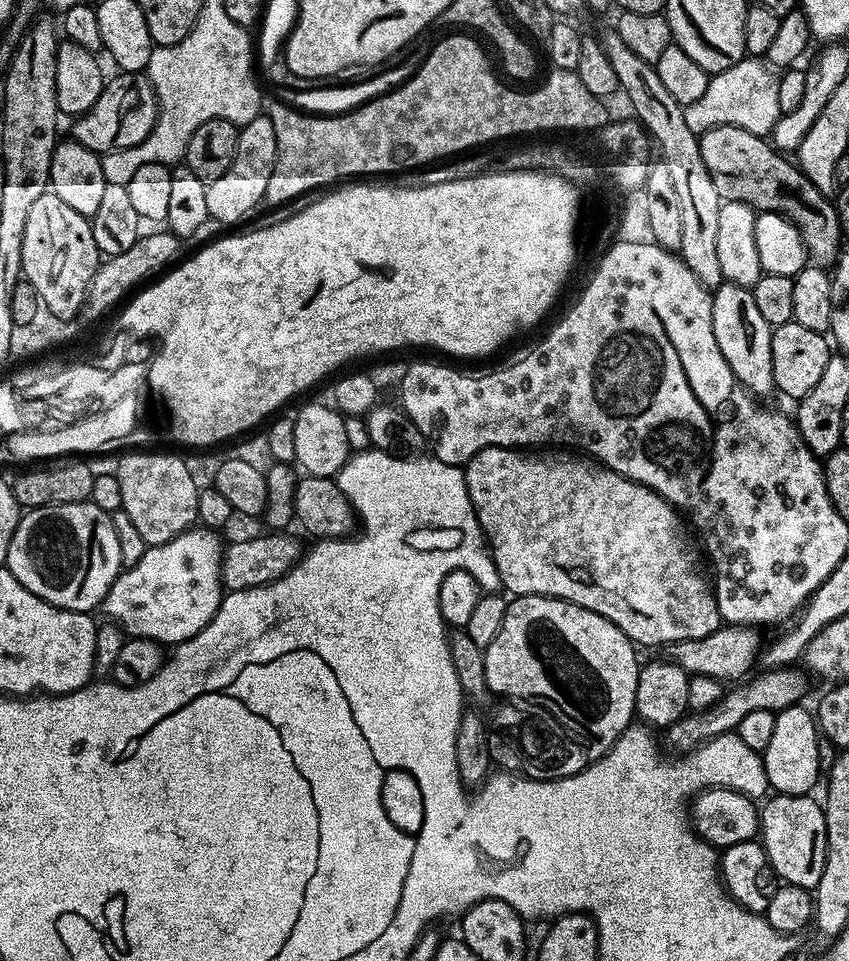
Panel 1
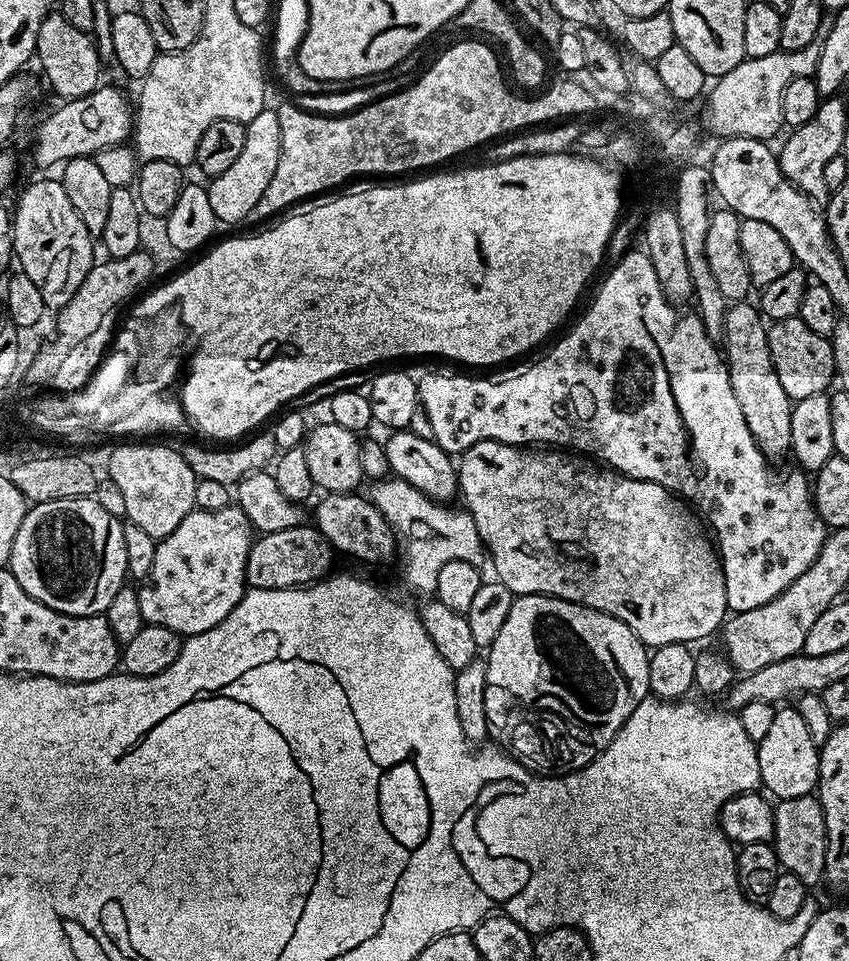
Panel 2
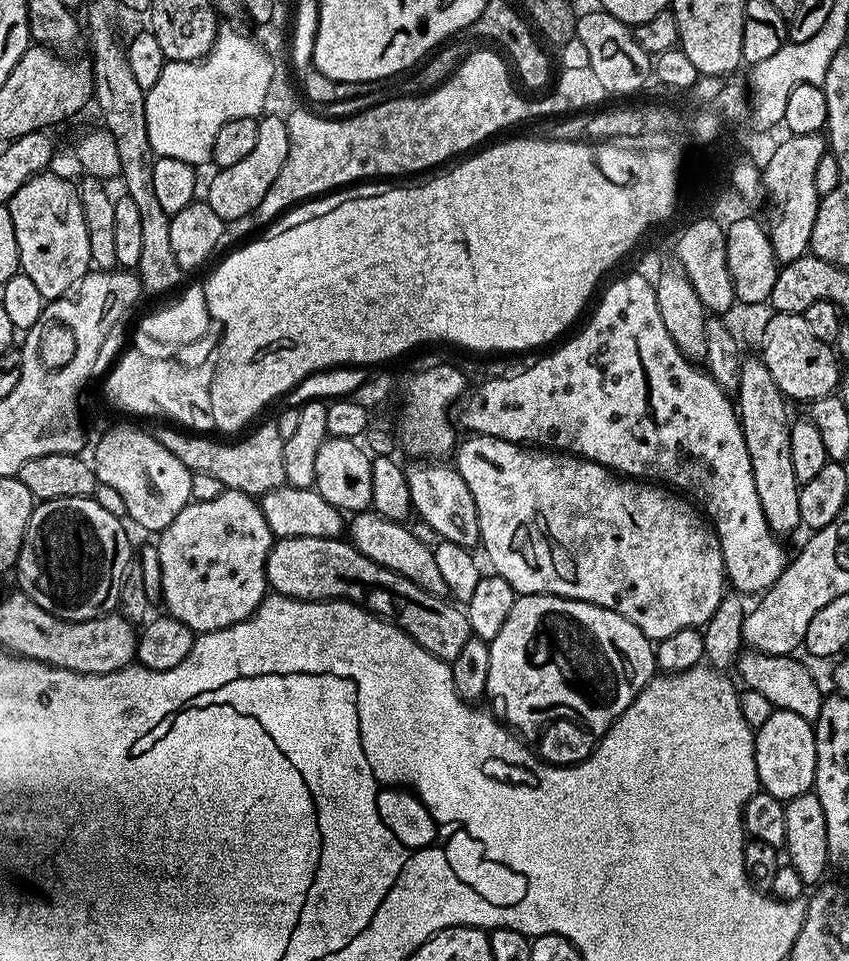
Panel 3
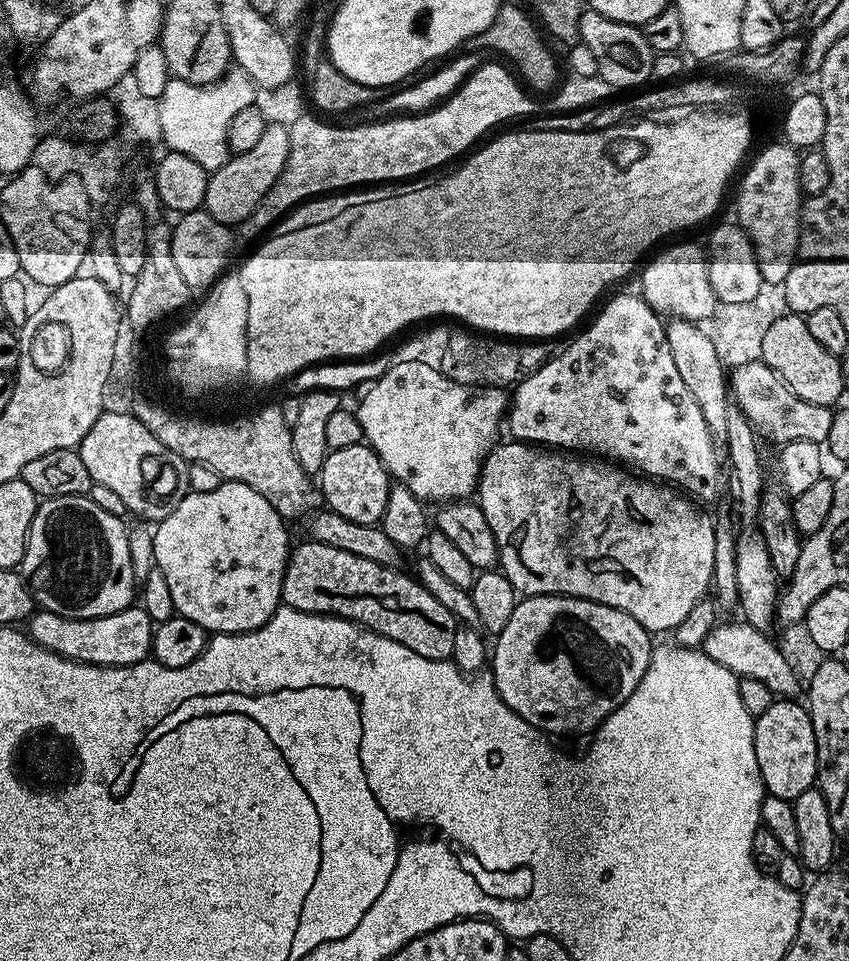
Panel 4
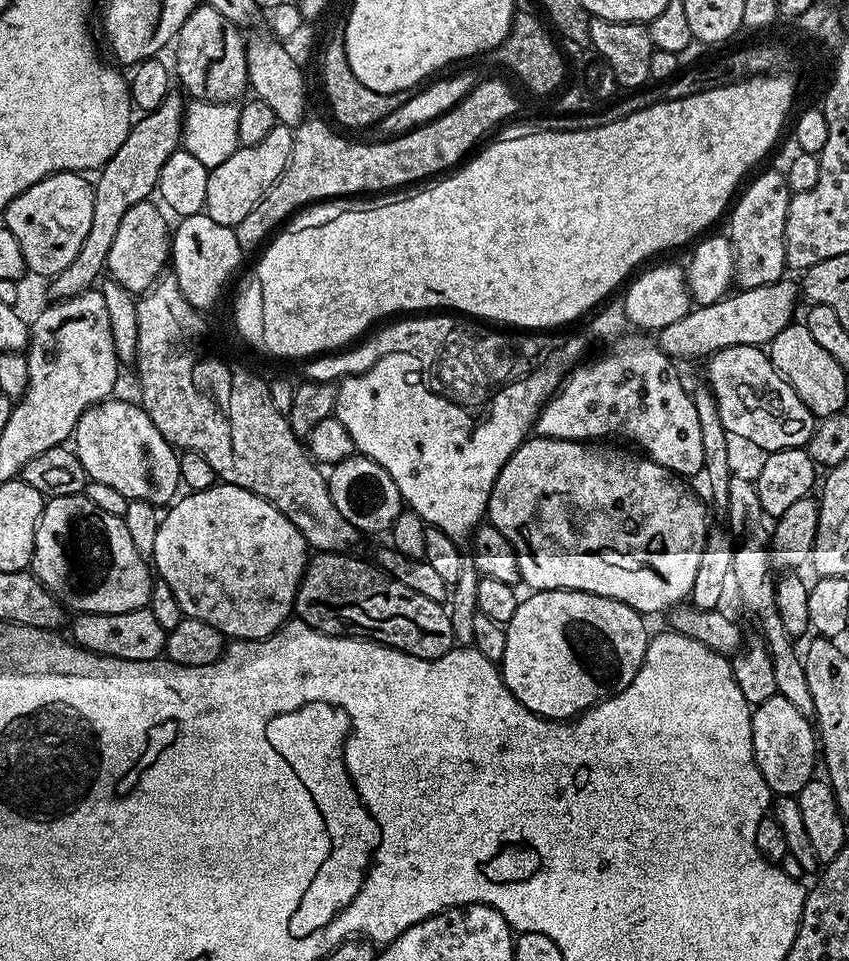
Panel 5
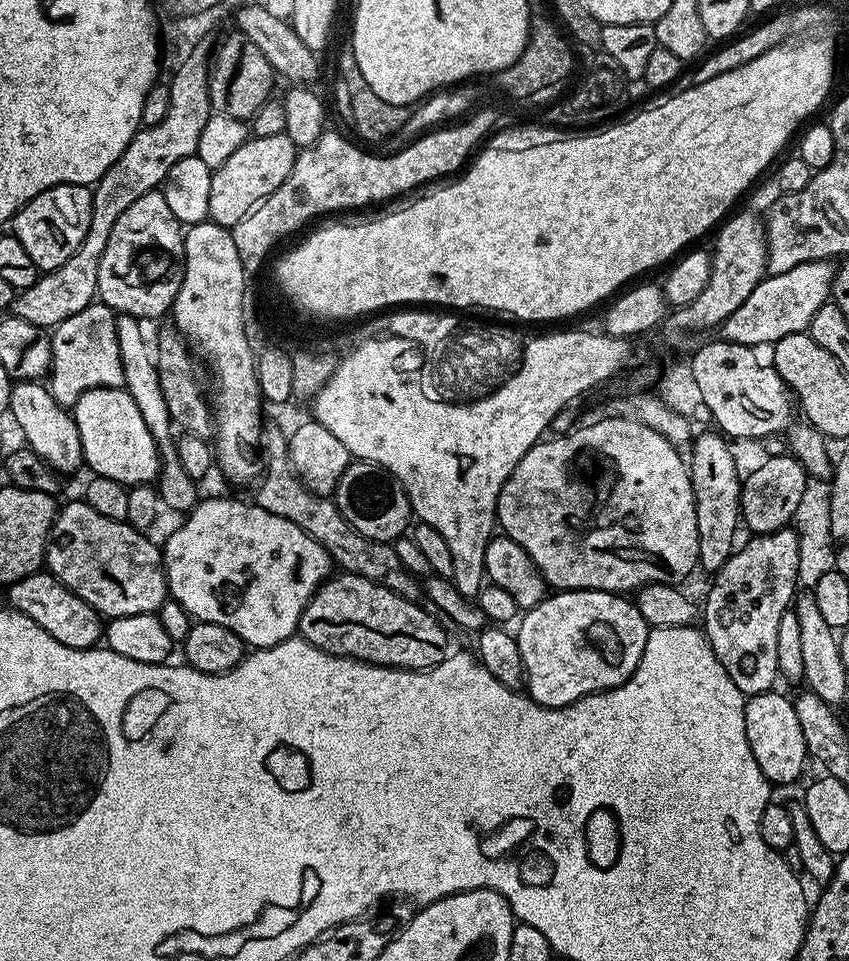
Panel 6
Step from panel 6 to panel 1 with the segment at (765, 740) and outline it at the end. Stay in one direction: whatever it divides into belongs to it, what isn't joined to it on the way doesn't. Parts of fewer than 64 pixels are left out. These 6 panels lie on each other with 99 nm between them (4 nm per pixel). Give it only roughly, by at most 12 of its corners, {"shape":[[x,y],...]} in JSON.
{"shape":[[776,713],[763,752],[768,787],[807,796],[822,776],[816,717]]}

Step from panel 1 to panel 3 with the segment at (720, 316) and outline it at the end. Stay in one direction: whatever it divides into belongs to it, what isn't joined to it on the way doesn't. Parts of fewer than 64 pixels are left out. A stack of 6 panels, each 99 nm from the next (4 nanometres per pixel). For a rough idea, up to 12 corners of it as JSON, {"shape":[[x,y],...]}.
{"shape":[[745,359],[740,429],[769,530],[801,527],[789,401]]}

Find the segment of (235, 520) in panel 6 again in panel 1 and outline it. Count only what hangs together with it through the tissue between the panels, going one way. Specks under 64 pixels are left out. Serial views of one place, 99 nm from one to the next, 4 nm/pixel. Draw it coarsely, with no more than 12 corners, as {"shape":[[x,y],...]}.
{"shape":[[215,531],[148,546],[102,605],[129,637],[175,646],[222,599]]}

